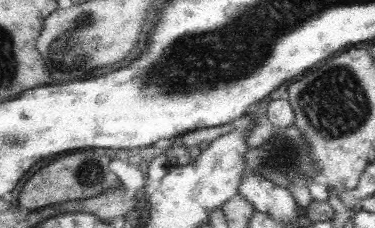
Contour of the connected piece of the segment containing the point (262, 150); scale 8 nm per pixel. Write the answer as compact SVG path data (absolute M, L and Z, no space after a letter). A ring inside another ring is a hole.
M297 125L278 129L275 137L271 141L267 139L265 145L250 146L249 151L245 153L245 169L261 174L273 183L289 189L291 189L289 187L291 183L301 188L309 177L315 181L321 180L317 161L313 159L313 147L309 145L309 141L305 139L305 133Z

